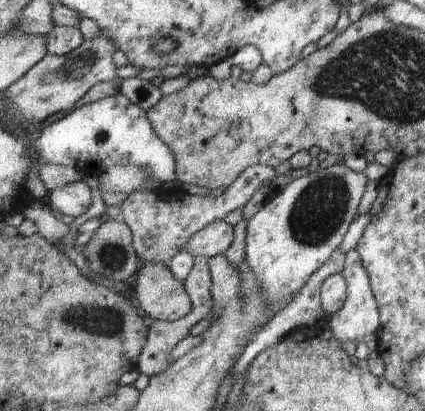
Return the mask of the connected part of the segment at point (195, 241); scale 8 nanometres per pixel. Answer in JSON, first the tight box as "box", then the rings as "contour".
{"box":[185,220,234,258],"contour":[[[217,220],[193,235],[185,251],[206,258],[224,254],[233,245],[234,233],[234,225]]]}

